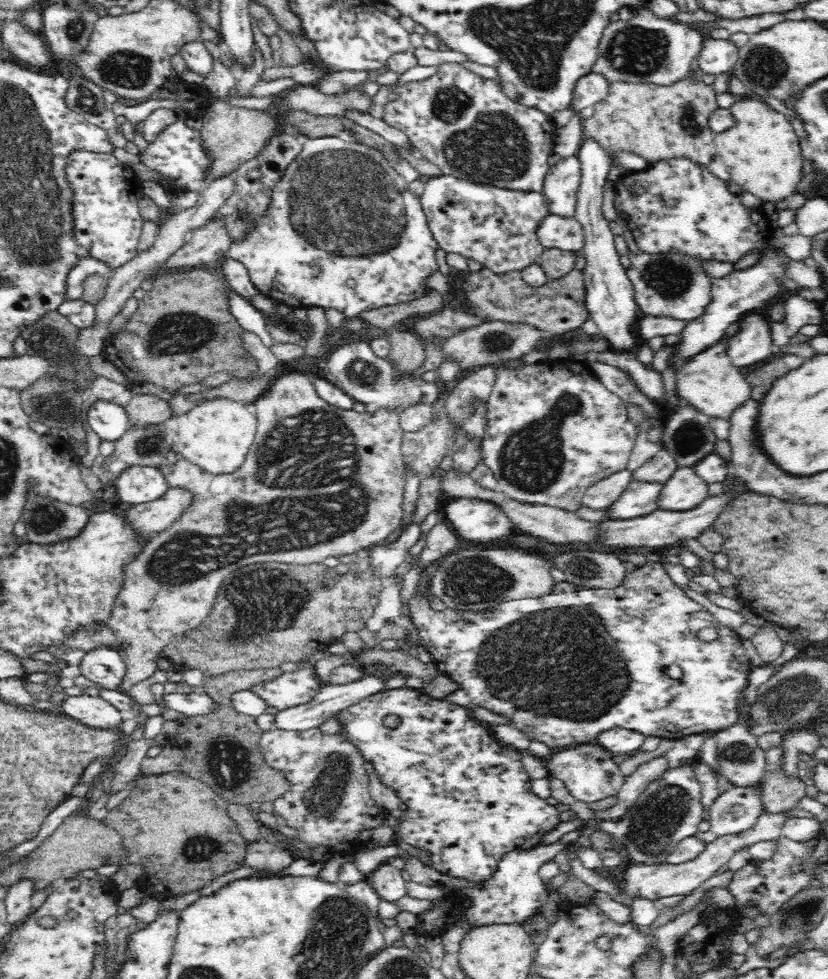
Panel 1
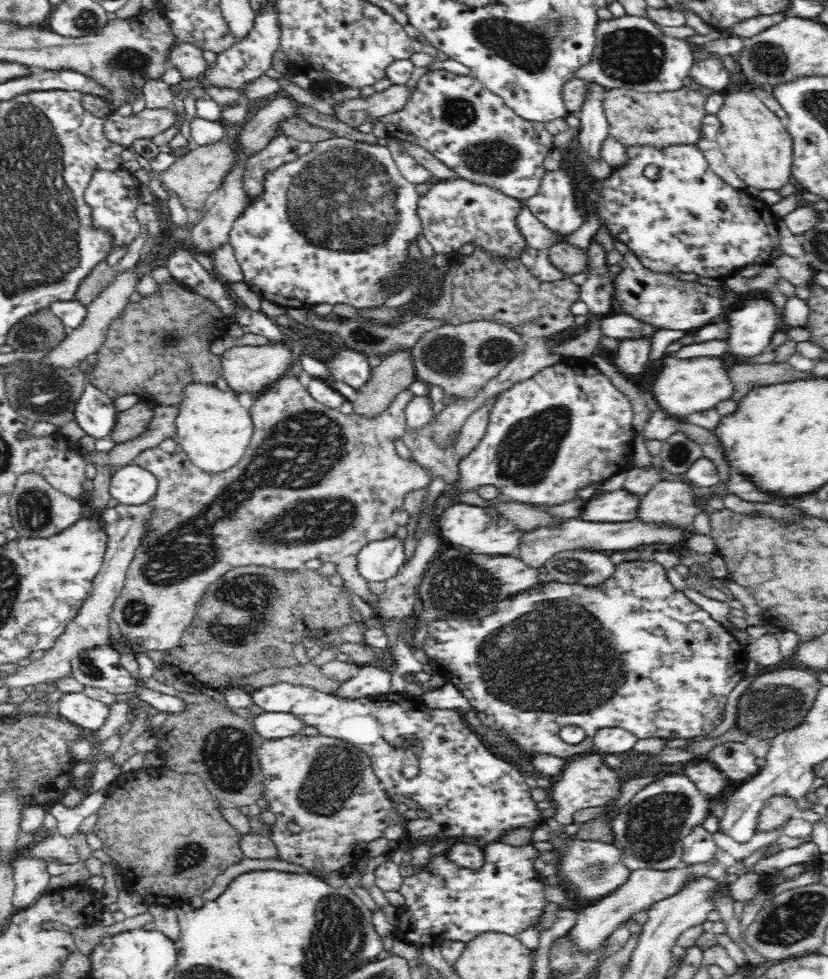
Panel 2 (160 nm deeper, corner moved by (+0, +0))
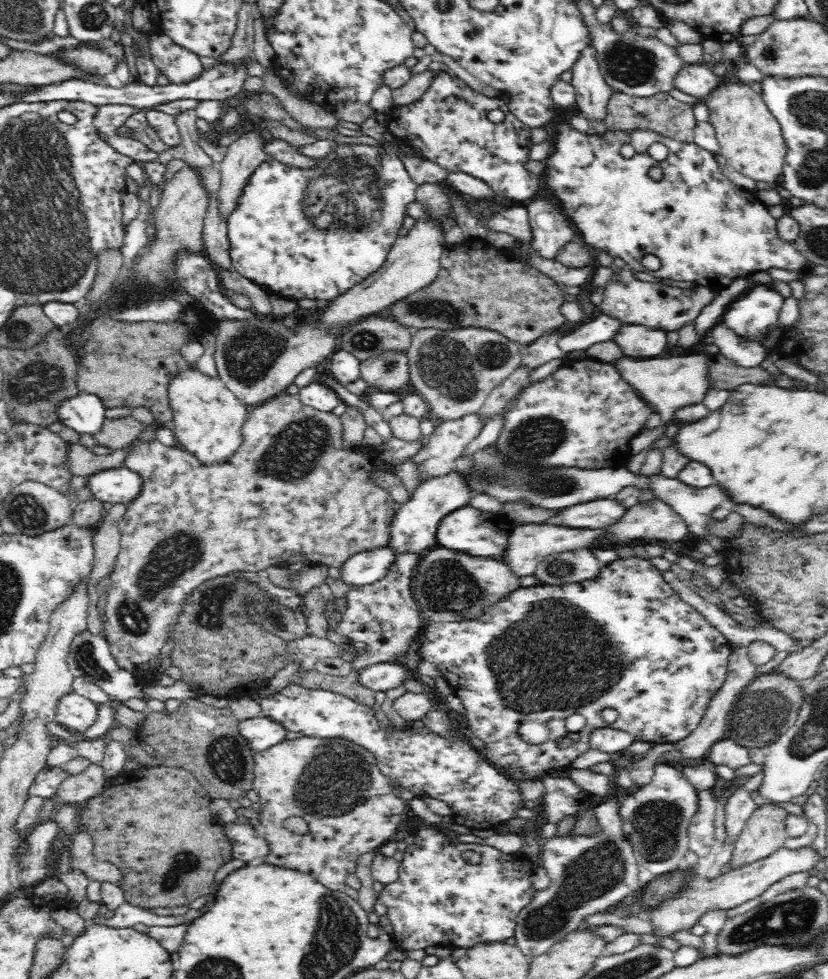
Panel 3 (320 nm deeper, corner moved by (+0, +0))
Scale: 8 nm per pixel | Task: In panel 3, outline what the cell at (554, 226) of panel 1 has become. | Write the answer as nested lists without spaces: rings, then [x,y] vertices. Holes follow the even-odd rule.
[[[522,206],[506,209],[502,213],[496,214],[496,216],[480,218],[479,223],[488,230],[506,232],[523,244],[531,244],[532,242],[530,219],[527,209]]]

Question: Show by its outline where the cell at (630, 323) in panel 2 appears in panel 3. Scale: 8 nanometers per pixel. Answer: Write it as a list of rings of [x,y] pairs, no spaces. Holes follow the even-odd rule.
[[[599,312],[592,319],[586,319],[575,331],[566,335],[560,335],[559,347],[564,354],[572,351],[582,351],[596,342],[612,340],[627,323],[612,317],[606,313]]]

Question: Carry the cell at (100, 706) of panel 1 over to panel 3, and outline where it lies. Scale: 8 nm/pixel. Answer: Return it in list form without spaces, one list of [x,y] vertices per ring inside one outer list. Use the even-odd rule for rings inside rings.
[[[72,691],[58,701],[54,721],[68,729],[84,732],[92,724],[96,724],[96,718],[96,703]]]

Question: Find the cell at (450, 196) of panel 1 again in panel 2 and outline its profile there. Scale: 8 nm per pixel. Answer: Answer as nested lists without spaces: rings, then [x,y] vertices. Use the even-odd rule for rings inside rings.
[[[460,177],[434,180],[430,190],[421,195],[417,208],[423,234],[436,254],[455,256],[462,246],[472,244],[476,246],[475,250],[483,250],[493,262],[506,262],[520,259],[522,252],[529,247],[518,225],[518,214],[527,208],[527,199],[508,196],[485,184]]]

